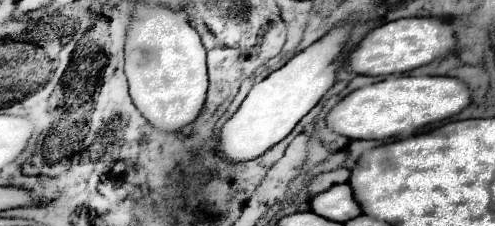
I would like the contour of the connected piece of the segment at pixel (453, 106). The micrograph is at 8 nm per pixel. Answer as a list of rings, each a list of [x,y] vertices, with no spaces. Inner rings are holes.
[[[391,75],[379,83],[355,89],[345,95],[325,117],[327,129],[347,139],[377,139],[413,135],[425,125],[433,125],[463,111],[471,103],[465,83],[453,77],[407,77]]]

